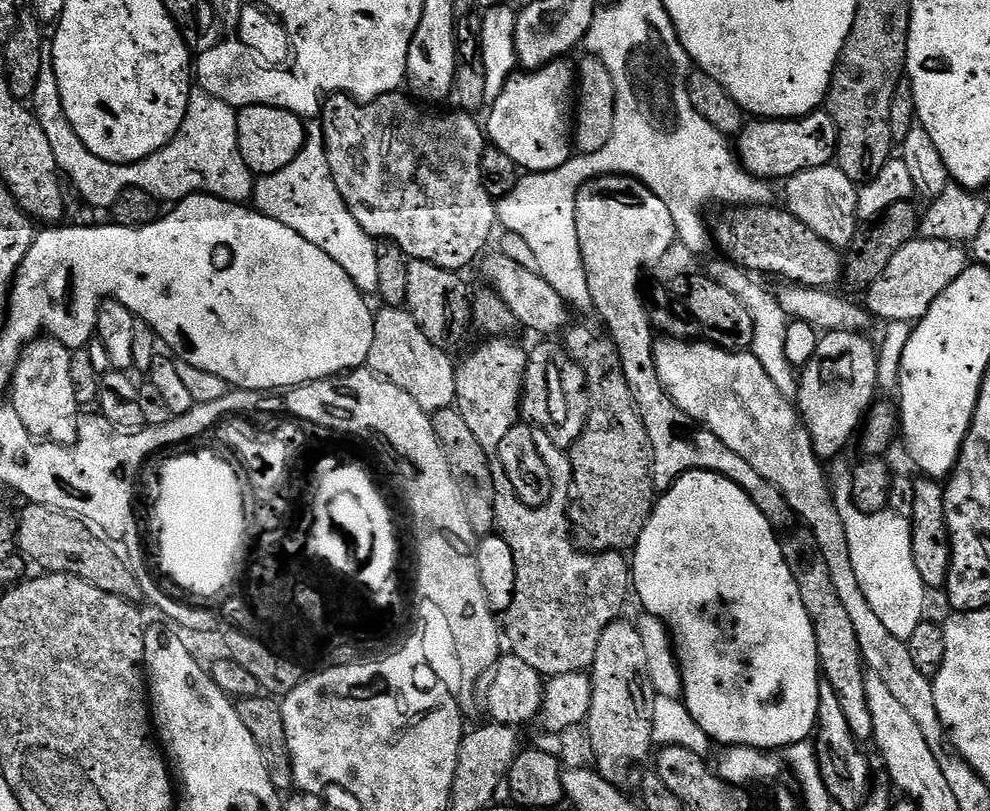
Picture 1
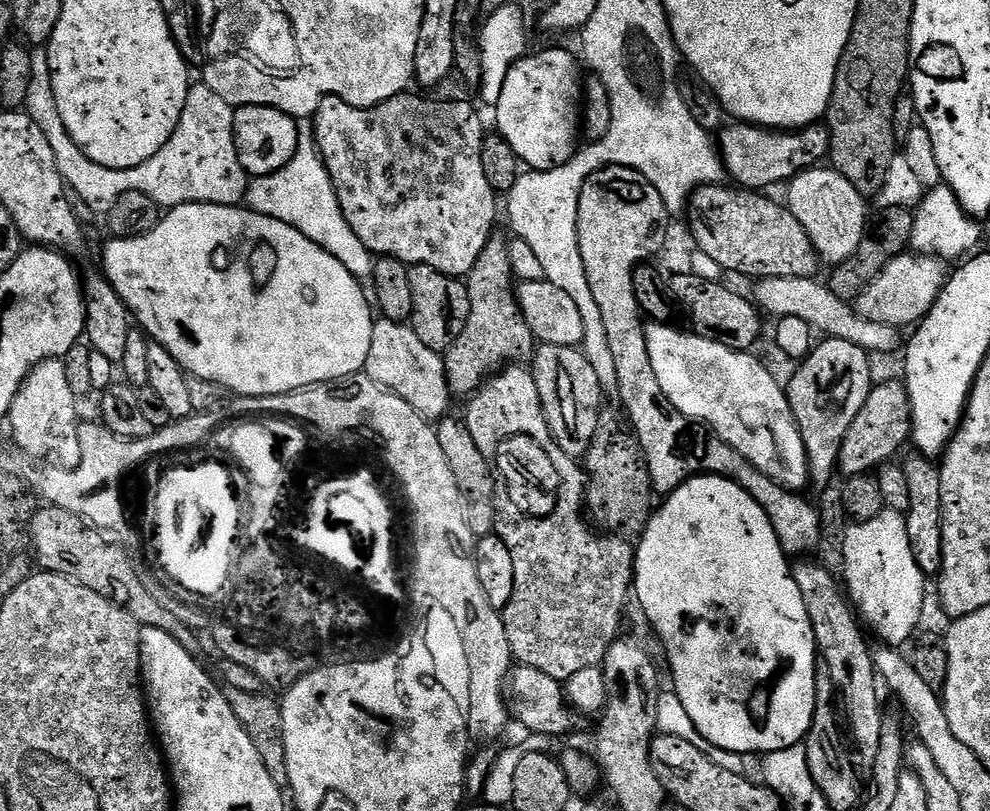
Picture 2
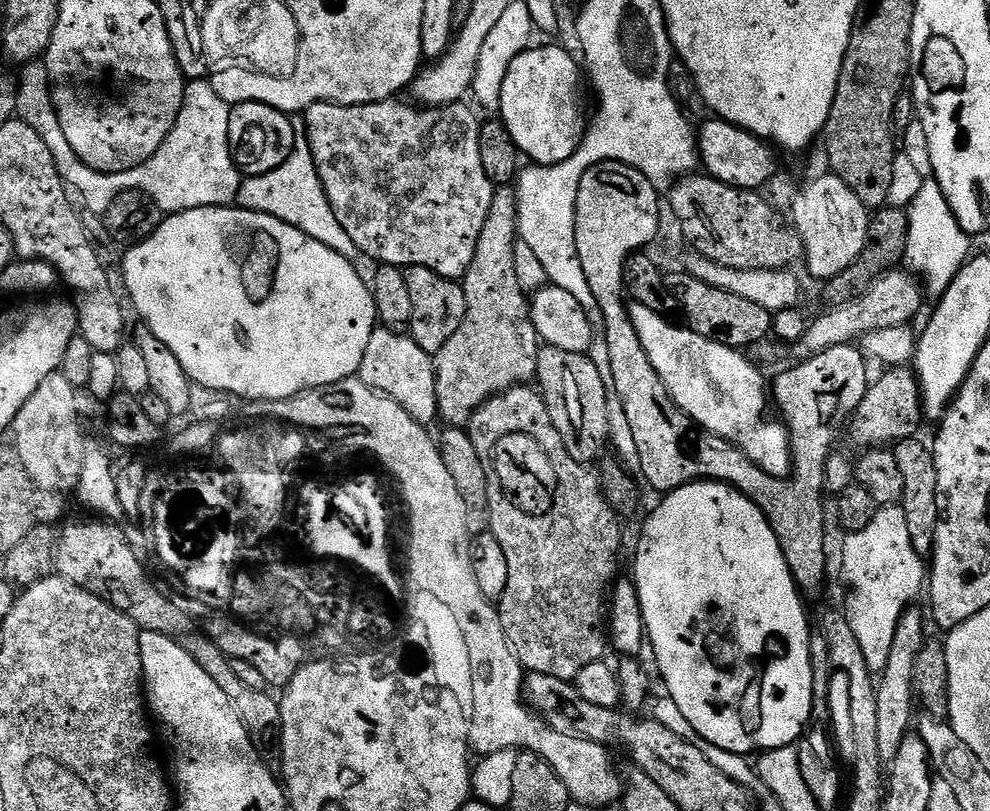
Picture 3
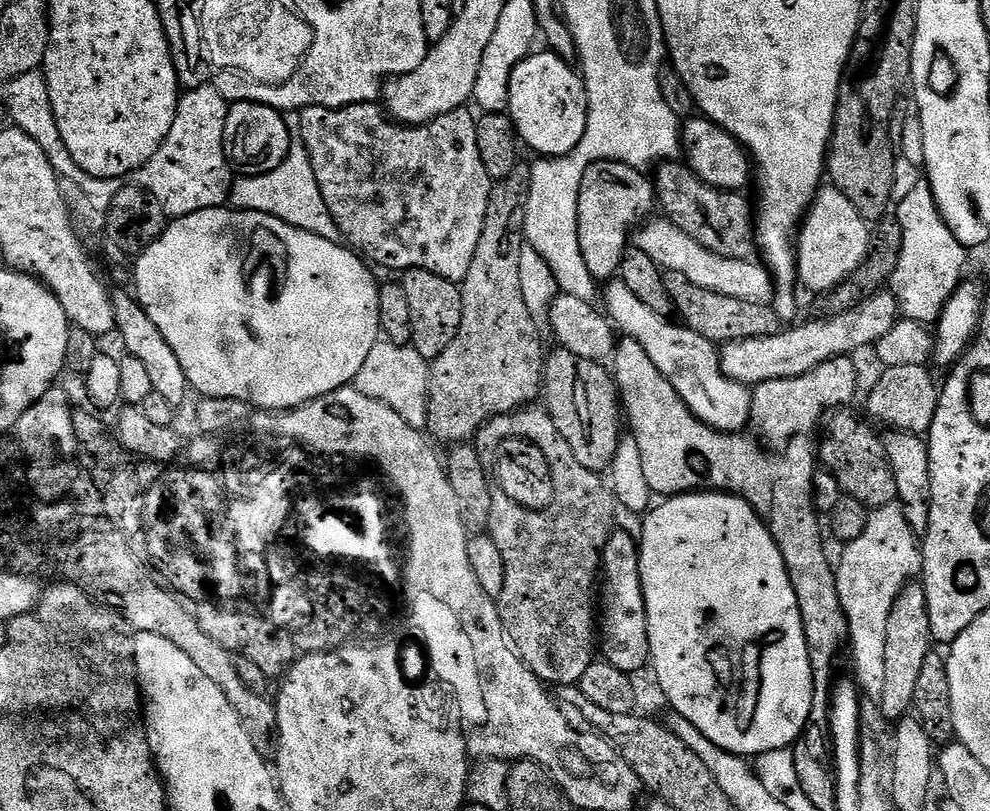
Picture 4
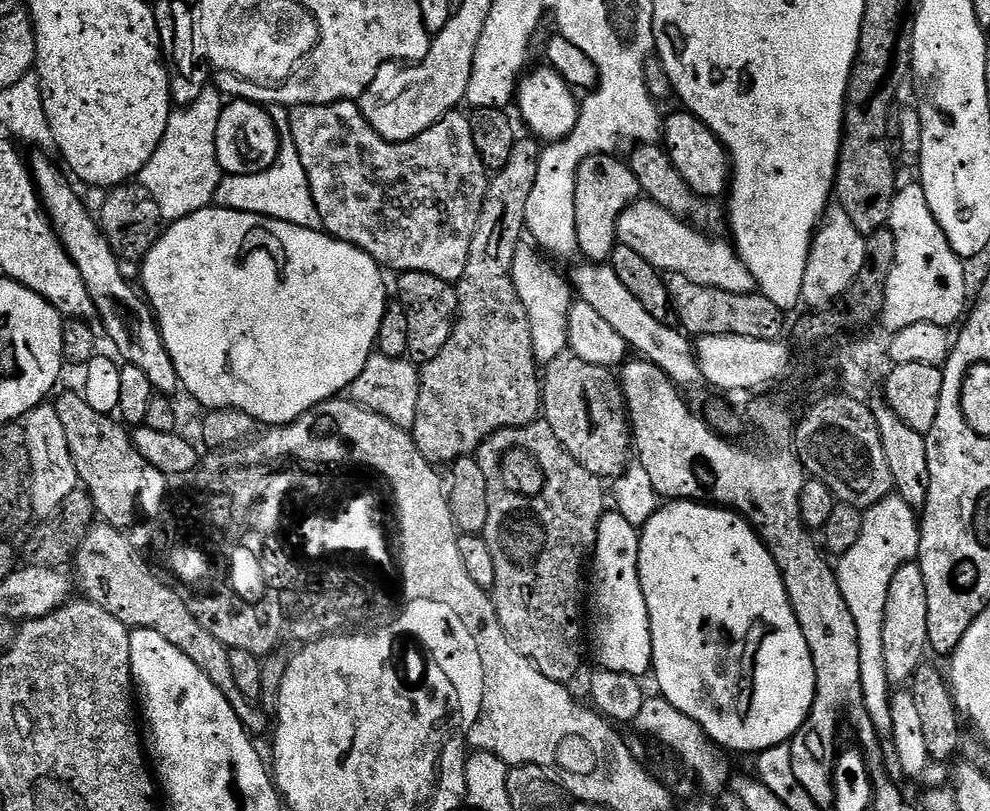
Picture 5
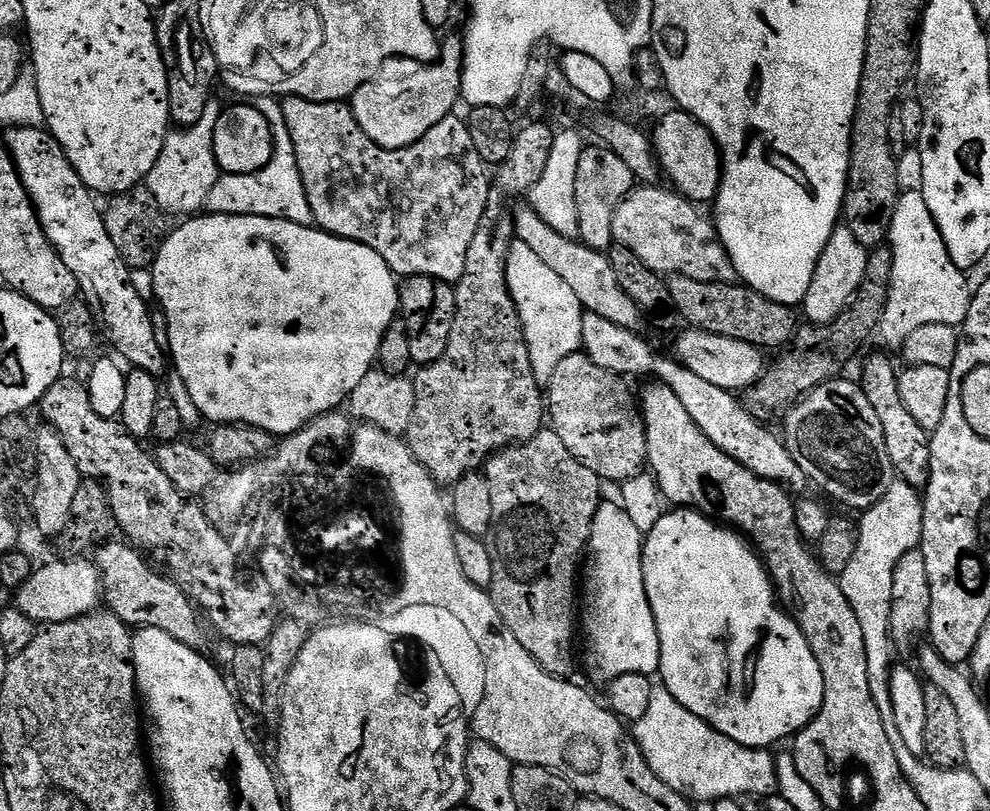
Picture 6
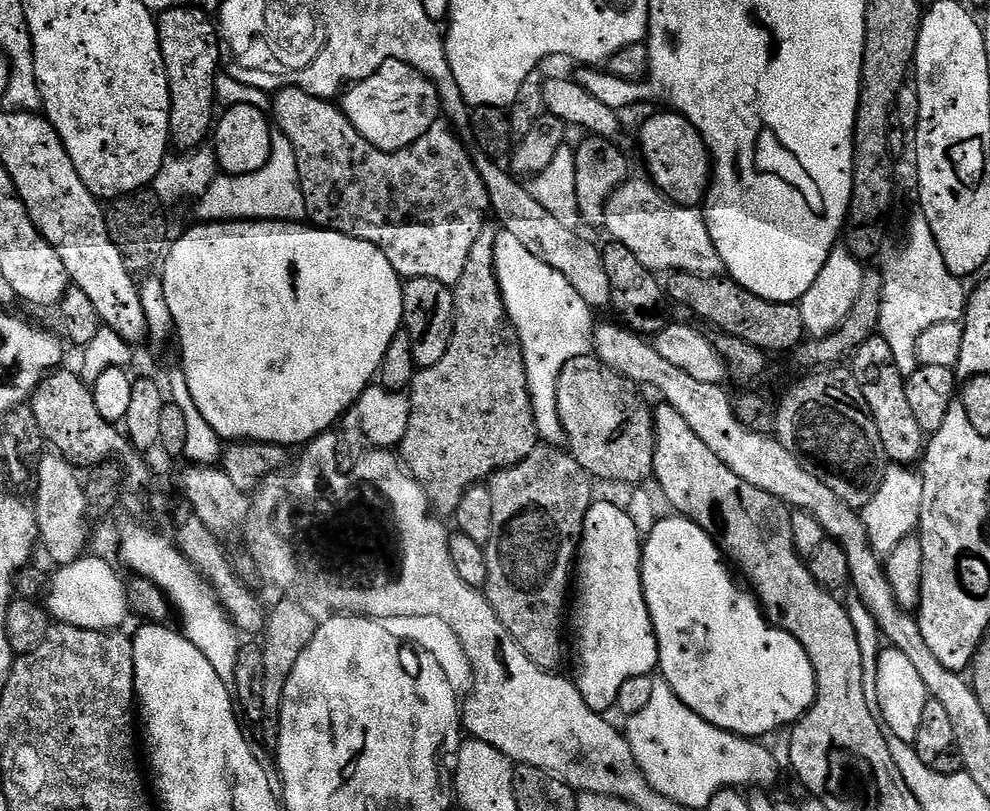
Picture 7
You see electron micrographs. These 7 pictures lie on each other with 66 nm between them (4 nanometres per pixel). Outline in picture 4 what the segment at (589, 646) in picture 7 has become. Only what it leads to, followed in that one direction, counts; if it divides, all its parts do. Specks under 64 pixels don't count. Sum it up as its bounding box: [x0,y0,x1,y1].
[598,531,650,674]

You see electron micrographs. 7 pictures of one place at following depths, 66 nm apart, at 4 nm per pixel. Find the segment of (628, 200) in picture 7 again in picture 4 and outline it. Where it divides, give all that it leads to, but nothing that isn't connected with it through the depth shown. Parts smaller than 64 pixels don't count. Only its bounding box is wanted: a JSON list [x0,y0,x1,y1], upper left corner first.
[634,218,774,304]

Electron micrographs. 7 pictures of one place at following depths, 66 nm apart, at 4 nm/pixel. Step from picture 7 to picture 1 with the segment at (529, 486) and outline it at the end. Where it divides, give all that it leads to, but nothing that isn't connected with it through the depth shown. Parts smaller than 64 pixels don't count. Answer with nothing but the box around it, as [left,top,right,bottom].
[454,342,632,678]

